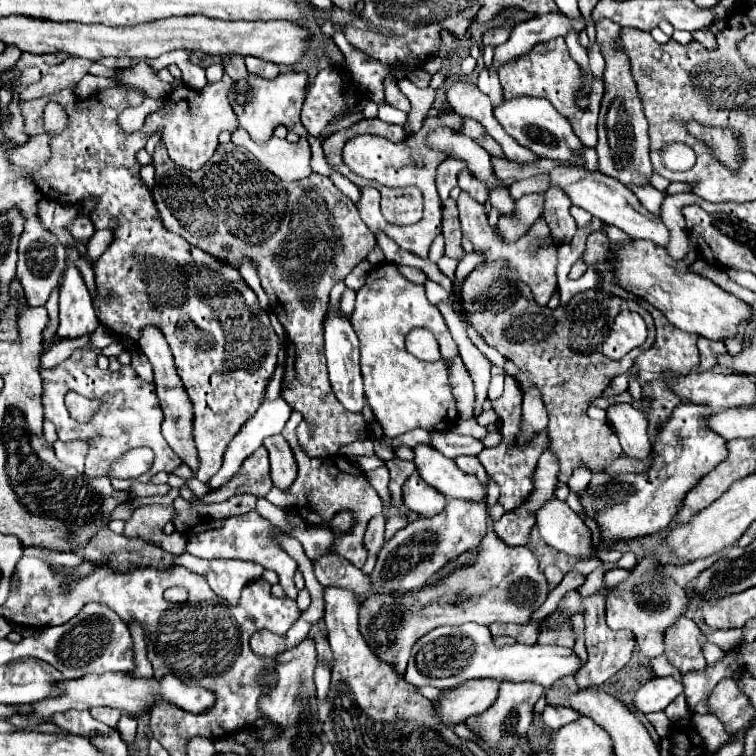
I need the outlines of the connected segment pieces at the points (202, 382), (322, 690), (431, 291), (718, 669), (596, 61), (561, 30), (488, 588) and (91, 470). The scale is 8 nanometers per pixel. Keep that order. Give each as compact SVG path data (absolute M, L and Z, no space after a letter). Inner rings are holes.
M224 76L216 84L206 84L204 90L180 88L172 92L166 100L168 110L149 114L145 124L136 132L124 132L118 124L120 110L128 108L126 90L130 90L130 86L124 86L120 78L114 80L118 82L120 90L108 88L102 90L98 96L86 100L80 100L72 90L62 90L46 98L20 102L28 136L44 132L44 108L48 102L58 102L68 114L66 130L50 138L50 162L42 166L38 172L32 172L30 176L48 200L60 204L80 204L88 198L94 198L98 202L96 208L90 212L94 230L106 228L114 234L114 238L108 250L93 265L98 291L93 299L96 315L100 324L104 324L110 332L114 332L116 336L128 336L134 342L138 342L140 330L144 326L158 326L162 330L174 354L178 376L182 378L184 388L194 404L194 440L200 454L200 470L196 478L206 484L206 480L210 480L214 472L220 470L228 442L244 426L244 422L250 416L254 416L256 406L260 406L264 400L266 384L276 370L278 336L270 326L268 314L260 308L254 290L248 288L248 284L242 280L236 268L232 268L230 264L222 264L208 252L190 246L184 238L164 228L162 218L152 200L150 188L140 178L140 164L136 160L136 152L143 149L146 140L158 130L166 144L168 156L176 166L182 166L186 170L200 170L216 152L218 134L222 130L234 130L238 126L236 114L228 104L228 90L232 88L232 80Z
M326 664L316 666L314 680L316 680L316 688L318 688L318 700L322 702L322 700L326 700L326 694L328 694L328 688L330 688L330 672L328 672Z
M426 280L426 282L424 282L424 288L426 288L428 300L430 300L432 304L438 304L438 302L442 302L442 300L446 300L446 298L448 298L448 292L446 292L440 284L436 284L436 282Z
M734 648L724 652L724 658L716 664L706 664L704 670L692 670L682 676L684 682L684 694L686 702L692 712L698 714L710 714L706 708L706 700L712 692L712 688L726 676L734 676L738 672L738 660L734 660Z
M598 42L590 48L590 68L592 68L592 74L596 78L602 78L604 76L604 58L600 54L600 48L598 48Z
M562 12L534 16L526 22L516 24L516 28L512 30L508 42L502 44L502 46L496 46L492 66L488 66L492 82L498 84L498 68L502 64L512 62L516 56L522 56L524 52L530 52L532 46L536 46L544 40L550 40L550 38L558 38L558 36L564 38L570 30L580 34L580 32L586 30L586 26L588 26L588 22L584 20L584 16L580 16L578 20L572 20Z
M492 522L478 546L478 556L472 566L454 570L450 576L434 582L420 592L404 596L366 596L360 604L360 632L370 648L400 674L406 670L410 648L418 638L438 626L460 626L464 622L478 622L490 626L492 622L528 624L532 614L548 598L548 580L538 568L536 556L524 546L506 546L494 534Z
M82 348L82 350L76 350L66 362L62 362L60 366L56 366L56 368L52 368L52 370L40 370L40 374L42 374L42 380L44 380L44 396L42 396L42 404L44 404L44 418L48 418L48 420L54 420L54 426L56 426L56 430L58 430L58 438L60 440L86 440L88 442L88 446L90 446L90 450L88 450L88 454L86 454L86 462L84 462L84 474L86 476L90 476L90 478L94 478L94 476L108 476L108 472L110 472L110 466L124 454L124 452L128 452L128 450L132 450L132 448L140 448L140 446L146 446L146 448L150 448L152 452L154 452L154 464L152 464L152 468L146 472L146 474L142 474L140 478L136 478L136 480L140 480L140 482L150 482L150 478L154 476L154 474L158 474L158 472L172 472L174 468L178 468L180 464L182 464L182 460L174 454L174 450L166 444L166 440L164 440L164 436L162 436L162 432L160 432L160 424L162 424L162 408L160 408L160 404L158 404L158 396L156 396L156 392L154 392L154 384L152 382L144 382L144 380L140 380L138 378L138 374L134 372L134 368L132 366L124 366L120 372L110 372L110 370L100 370L98 368L98 364L96 364L96 352L92 350L92 348ZM68 390L74 390L74 392L78 392L78 394L82 394L82 396L88 396L88 398L100 398L102 400L102 408L100 408L100 412L98 414L94 414L94 418L88 422L88 424L78 424L78 422L74 422L72 418L70 418L70 414L68 414L68 410L66 410L66 406L64 406L64 396L66 396L66 392Z

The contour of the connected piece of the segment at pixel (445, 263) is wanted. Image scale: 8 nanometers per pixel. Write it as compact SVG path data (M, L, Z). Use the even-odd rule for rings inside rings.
M442 256L440 260L438 260L438 268L450 278L454 282L456 280L456 267L458 265L457 260L452 260L452 258L448 258L448 256Z

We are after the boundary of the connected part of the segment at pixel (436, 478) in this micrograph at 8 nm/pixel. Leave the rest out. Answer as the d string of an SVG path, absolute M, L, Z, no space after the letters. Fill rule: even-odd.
M420 444L414 448L416 454L416 468L418 474L442 492L448 500L468 500L468 502L486 502L486 492L482 482L462 472L454 460L438 454L438 450L430 448L428 444Z

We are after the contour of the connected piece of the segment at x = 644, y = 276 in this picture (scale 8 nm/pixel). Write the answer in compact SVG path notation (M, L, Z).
M632 240L624 248L612 246L612 250L616 256L618 284L662 310L664 316L684 332L694 332L708 340L726 340L736 336L738 326L742 322L750 322L754 314L746 302L688 270L688 266L696 260L694 252L690 252L686 260L676 262L666 250L648 240Z

